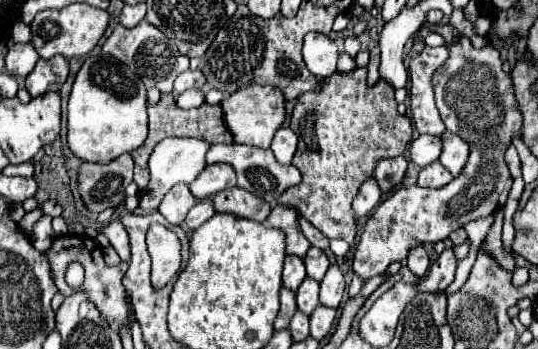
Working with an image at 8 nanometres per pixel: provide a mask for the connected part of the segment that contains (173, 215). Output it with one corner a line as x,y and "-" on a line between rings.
176,184
160,202
158,212
174,226
182,224
182,220
186,218
188,210
196,204
196,198
192,196
192,192
188,190
186,184

